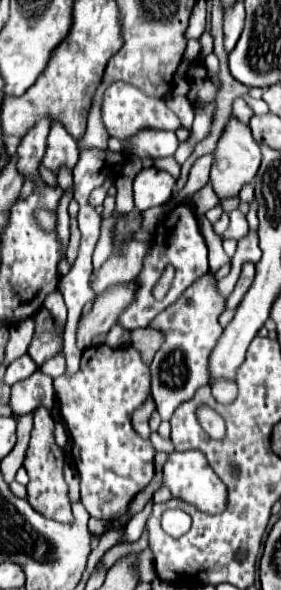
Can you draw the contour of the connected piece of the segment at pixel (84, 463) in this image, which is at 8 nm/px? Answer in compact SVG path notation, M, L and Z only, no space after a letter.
M107 345L91 346L83 352L81 362L91 362L91 364L81 364L79 372L73 376L59 376L53 380L61 416L71 434L71 442L75 446L73 450L79 452L79 460L81 460L81 464L77 464L77 472L81 480L81 504L93 518L109 522L105 532L123 530L129 522L131 500L135 498L137 492L141 492L151 482L155 474L155 464L153 464L155 448L151 440L143 440L131 426L133 410L139 408L151 392L150 369L143 364L139 352L133 346L115 349Z

